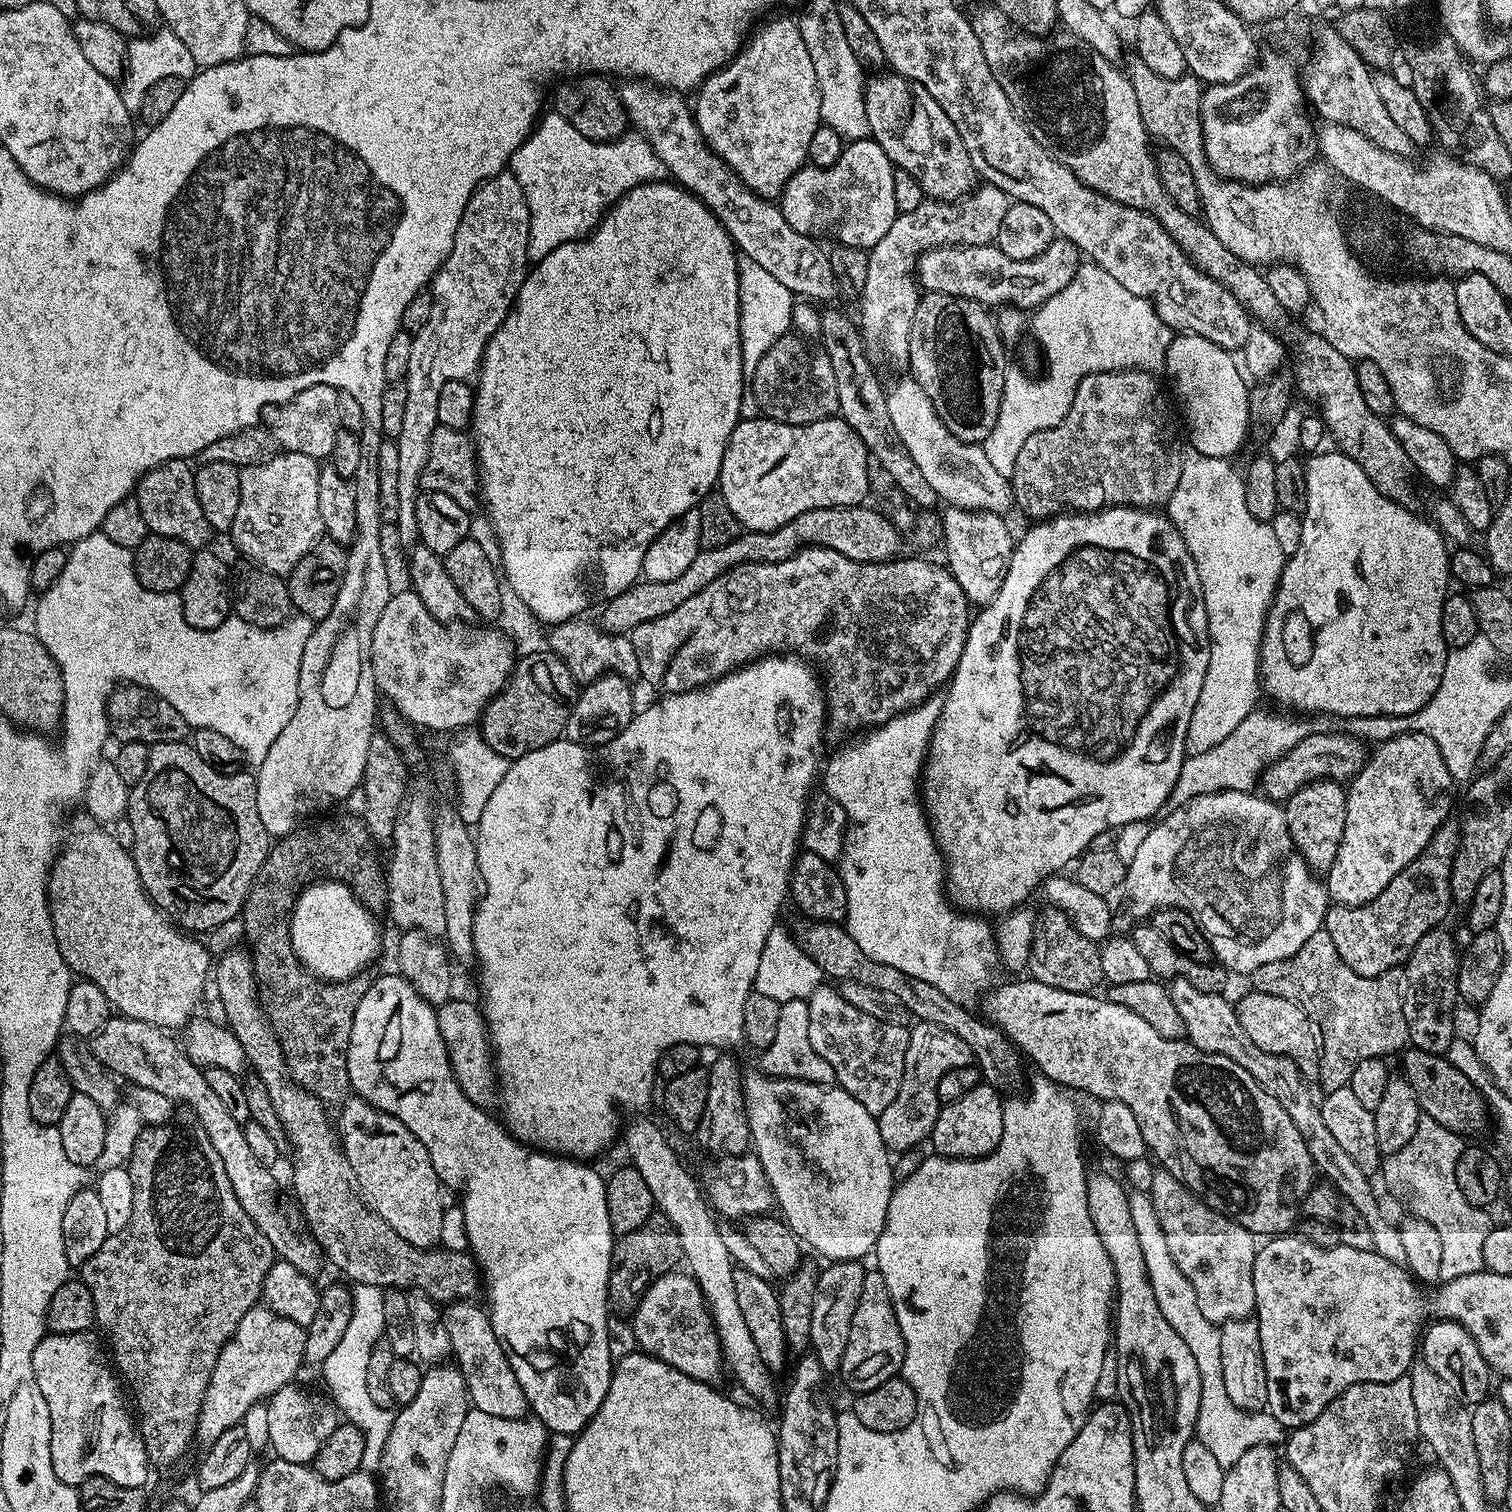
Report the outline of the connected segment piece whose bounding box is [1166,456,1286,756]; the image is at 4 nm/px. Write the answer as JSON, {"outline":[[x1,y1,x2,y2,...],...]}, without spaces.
{"outline":[[1201,456,1196,464,1192,464,1192,468,1188,468,1188,472,1184,472,1184,477,1178,478,1178,490,1174,490,1166,505,1168,519,1180,531,1194,558,1196,577,1200,580,1204,595,1202,612,1206,620,1208,616,1208,636,1212,639,1206,644,1206,678,1202,678,1202,692,1198,694,1194,712,1190,714,1190,724,1184,739,1184,750,1188,756,1202,754,1218,746,1218,742,1230,738,1238,724,1257,707,1256,699,1261,699,1260,643,1286,559,1282,554,1282,546,1278,546,1274,538,1271,523,1254,518,1254,514,1246,510,1244,477,1228,464,1231,463,1225,458]]}

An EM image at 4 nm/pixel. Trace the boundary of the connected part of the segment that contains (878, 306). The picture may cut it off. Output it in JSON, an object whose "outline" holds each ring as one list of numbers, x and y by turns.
{"outline":[[984,182,960,200,925,198,918,210,901,212,894,226,886,230,882,242,868,252,866,282,860,296,858,325,864,343,873,353,881,352,888,360,908,359,908,343,912,319,922,295,914,275,916,262,923,252,942,248,945,244,991,244,999,237,1002,218,1010,198,998,186]]}

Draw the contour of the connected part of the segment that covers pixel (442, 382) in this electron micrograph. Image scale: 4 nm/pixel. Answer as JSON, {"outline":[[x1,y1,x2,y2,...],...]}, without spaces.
{"outline":[[511,171,499,172,497,176,483,181,473,192,462,214,462,222,454,234,454,246,450,246,446,262,432,279,430,322,426,322,426,326,422,326,422,330,412,336,410,370,402,381,406,390,406,410,403,411,402,430,394,439,394,443,398,446,398,518,394,521,394,528,397,538,405,546,411,546,420,539,418,518,414,518,414,506,417,496,422,491,420,475,430,454,430,438,438,424,438,393,442,391,442,386,446,386,446,382,468,380,477,375,490,338,496,333,498,326,502,326,506,314,516,300,524,277,530,271,529,236,530,210,522,186,518,186,518,178,514,178]]}

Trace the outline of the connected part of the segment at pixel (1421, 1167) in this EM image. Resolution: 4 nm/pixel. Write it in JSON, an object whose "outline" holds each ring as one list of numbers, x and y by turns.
{"outline":[[1424,1118,1416,1127,1414,1138,1402,1146,1393,1156,1387,1157,1382,1164,1384,1184,1396,1200,1401,1200,1413,1216,1422,1218,1438,1230,1442,1241,1442,1274,1440,1280,1447,1282,1474,1274,1484,1268,1482,1250,1486,1246,1486,1234,1494,1227,1494,1220,1483,1208,1470,1206,1458,1190,1456,1167,1458,1158,1466,1147,1457,1133,1438,1122]]}

